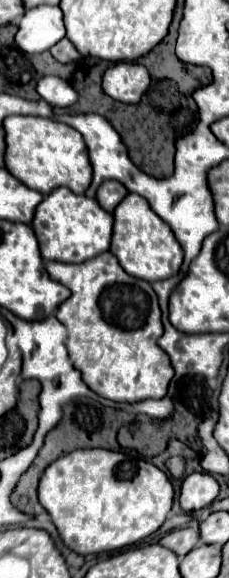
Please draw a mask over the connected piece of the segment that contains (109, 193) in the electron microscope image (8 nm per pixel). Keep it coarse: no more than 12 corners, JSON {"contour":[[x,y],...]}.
{"contour":[[105,181],[97,189],[97,201],[113,211],[127,195],[119,181]]}

